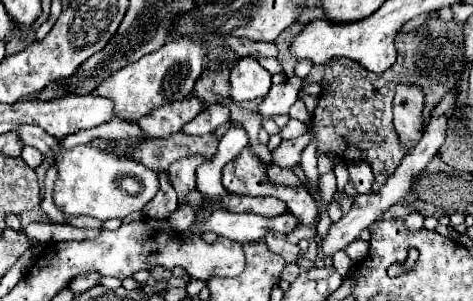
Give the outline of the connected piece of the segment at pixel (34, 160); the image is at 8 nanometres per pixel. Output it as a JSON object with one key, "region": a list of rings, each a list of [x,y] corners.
{"region":[[[25,146],[23,152],[21,152],[21,158],[27,162],[27,166],[37,168],[41,164],[41,160],[43,160],[43,154],[39,154],[39,150],[35,150],[31,146]]]}

